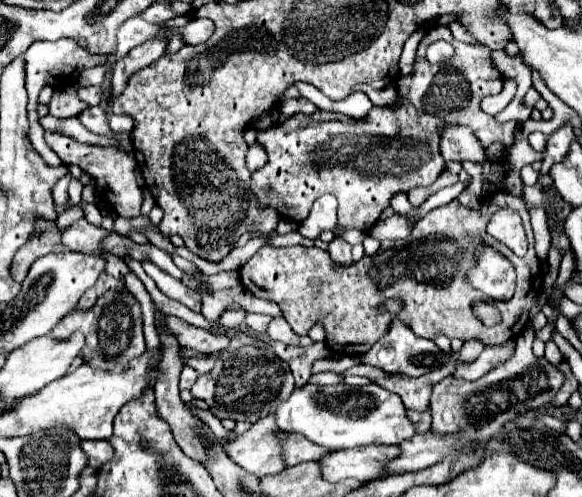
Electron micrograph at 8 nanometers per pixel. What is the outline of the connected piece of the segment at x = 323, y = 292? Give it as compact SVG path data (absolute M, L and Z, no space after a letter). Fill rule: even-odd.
M495 191L493 195L487 195L483 197L483 205L479 211L471 211L467 207L463 207L457 199L453 199L451 203L447 205L441 205L433 211L429 211L425 217L421 217L415 225L415 229L411 231L409 239L403 241L403 243L395 243L393 247L387 247L387 249L379 249L373 257L363 257L361 261L349 265L349 267L343 267L343 265L337 265L329 259L329 253L319 249L319 247L301 247L301 245L295 245L295 247L281 247L281 249L275 249L275 247L261 247L243 267L241 267L241 283L247 291L251 291L255 297L263 297L263 299L269 299L273 303L277 303L283 311L283 317L287 319L287 323L291 325L291 329L297 333L297 335L307 335L307 331L315 325L315 323L321 323L323 329L325 329L325 341L329 345L329 349L337 355L347 355L347 353L365 353L373 343L377 343L379 337L383 337L389 327L391 327L391 315L379 315L377 313L377 305L383 301L383 299L401 299L403 301L403 313L401 313L401 323L405 323L409 329L413 329L413 333L417 337L425 337L425 339L433 339L437 331L443 331L449 339L453 337L459 337L463 341L471 339L471 337L477 337L481 339L485 345L501 345L505 343L507 339L513 339L517 337L523 329L525 329L525 323L529 323L529 307L533 305L539 289L541 289L541 263L535 255L535 249L533 249L533 229L531 229L531 223L529 223L529 213L525 211L523 207L523 201L519 197L513 197L505 191ZM503 207L511 207L515 211L521 213L521 217L527 217L523 219L523 227L527 231L527 239L529 239L529 251L527 255L523 257L517 257L507 245L503 245L493 239L485 227L491 219L491 215ZM471 237L479 237L483 241L489 241L488 243L498 251L501 251L517 269L517 287L515 287L515 295L507 301L507 303L493 303L489 301L491 305L495 305L501 313L501 321L495 325L495 327L485 327L475 311L473 311L473 301L477 299L485 299L477 289L469 287L469 283L465 281L465 273L469 269L469 263L471 263ZM537 273L537 293L535 293L535 287L533 287L533 275Z

